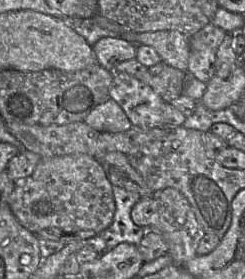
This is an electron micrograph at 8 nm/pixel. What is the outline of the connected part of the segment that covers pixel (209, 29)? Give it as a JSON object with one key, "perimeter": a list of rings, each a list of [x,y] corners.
{"perimeter":[[[208,23],[190,37],[190,56],[187,72],[208,83],[216,75],[217,50],[227,32]]]}

